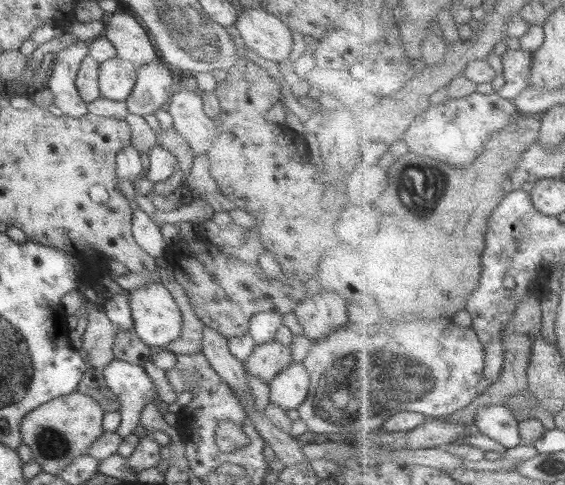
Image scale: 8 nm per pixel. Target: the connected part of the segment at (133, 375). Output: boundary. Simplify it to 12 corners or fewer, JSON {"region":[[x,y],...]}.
{"region":[[113,359],[102,370],[118,396],[125,438],[148,402],[158,402],[142,366]]}

